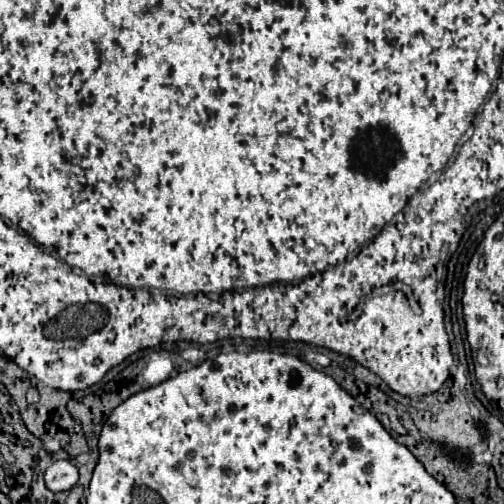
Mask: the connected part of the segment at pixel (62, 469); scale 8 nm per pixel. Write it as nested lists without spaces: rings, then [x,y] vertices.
[[[54,461],[48,469],[46,469],[46,475],[44,475],[44,481],[46,481],[46,487],[54,493],[58,491],[68,491],[76,485],[78,481],[78,469],[70,463],[70,461]]]

